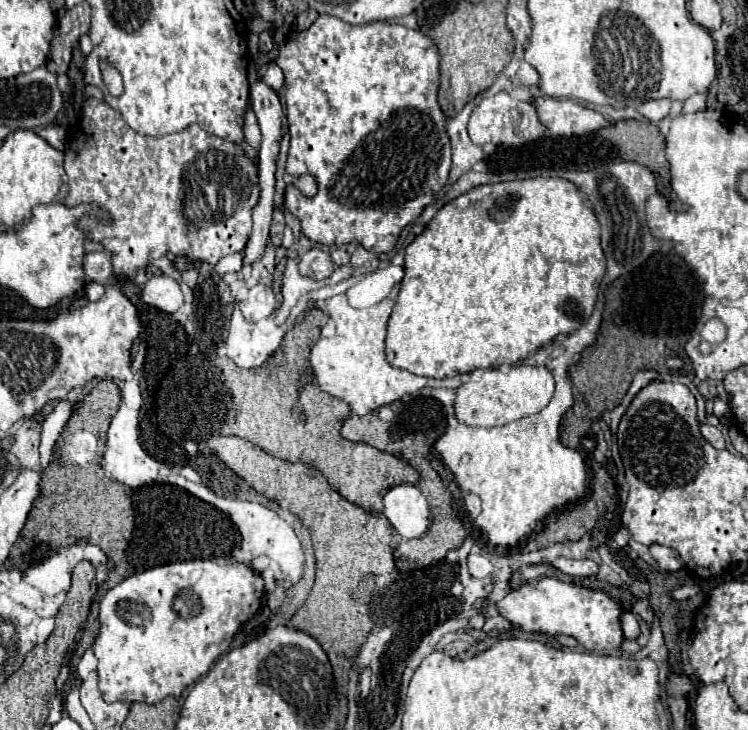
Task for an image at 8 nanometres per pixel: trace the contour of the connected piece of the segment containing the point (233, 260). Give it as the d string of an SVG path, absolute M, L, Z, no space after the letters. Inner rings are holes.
M242 252L238 254L230 254L230 256L224 256L216 266L214 270L218 272L218 276L224 276L228 272L236 272L242 268Z

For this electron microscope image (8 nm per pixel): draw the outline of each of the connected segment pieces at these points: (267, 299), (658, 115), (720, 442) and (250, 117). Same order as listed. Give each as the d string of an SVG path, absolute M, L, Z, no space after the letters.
M254 286L246 292L246 296L238 302L240 312L248 322L258 322L262 318L268 318L276 308L276 298L270 286Z
M648 100L646 104L640 104L638 106L638 112L650 120L652 124L660 122L662 118L668 116L668 110L670 110L670 100Z
M702 424L700 430L702 430L702 436L704 436L714 448L718 448L718 450L724 450L724 448L726 448L726 446L724 446L724 436L722 436L722 432L720 432L718 428L714 428L714 426L710 426L710 424Z
M250 106L246 108L246 114L244 114L244 138L248 144L252 144L254 148L258 148L261 142L261 132L258 128L258 122L256 122L256 116L254 112L250 110Z

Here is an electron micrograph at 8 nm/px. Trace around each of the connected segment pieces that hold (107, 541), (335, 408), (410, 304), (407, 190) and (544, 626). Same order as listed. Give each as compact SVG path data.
M100 380L92 392L74 408L76 416L74 420L70 420L64 428L64 432L60 434L56 446L54 446L54 460L48 464L48 468L42 472L42 482L40 482L40 496L34 500L34 506L28 514L28 522L22 530L22 538L24 540L32 540L34 544L48 544L52 548L68 548L80 540L86 540L90 544L100 546L110 558L114 554L118 554L120 550L126 550L130 538L132 538L132 530L134 530L134 508L132 508L132 500L130 496L126 496L126 486L120 482L114 482L106 476L102 476L102 472L98 472L100 462L102 462L102 452L104 452L104 442L106 442L106 432L110 426L112 416L118 412L120 408L120 388L110 382L110 380Z
M312 308L304 322L286 332L280 350L260 368L242 370L230 358L214 354L190 354L184 328L166 312L144 310L144 342L148 346L142 378L148 380L156 398L156 418L160 430L172 440L198 442L208 466L226 466L208 446L212 436L244 438L264 452L286 462L304 462L316 466L330 486L348 502L366 512L382 512L384 494L394 484L418 484L418 472L402 458L380 452L368 444L356 444L342 438L340 428L352 414L342 400L322 392L308 364L310 348L320 338L318 316L324 312Z
M528 178L516 182L476 186L470 192L448 202L442 210L438 210L438 214L424 228L424 232L416 236L414 242L406 248L404 270L406 274L402 280L402 288L394 304L392 316L388 320L386 358L392 366L408 370L412 374L428 378L446 378L452 374L466 374L476 368L492 368L504 362L516 364L520 360L526 360L530 354L534 354L546 342L554 340L558 334L570 334L584 326L592 316L598 298L598 288L606 274L606 258L600 246L600 224L588 202L578 192L578 188L564 178Z
M318 16L316 22L306 30L294 30L288 40L280 46L276 64L284 72L284 86L286 86L286 120L288 120L288 132L290 132L290 150L286 160L286 172L292 176L304 176L310 174L316 178L318 192L312 198L306 198L294 184L286 186L286 208L300 218L302 222L302 234L308 236L312 242L328 244L328 246L342 246L342 244L360 244L366 250L372 250L376 254L392 252L398 236L404 226L412 224L420 212L434 200L438 190L444 188L450 172L450 138L446 134L446 116L440 110L438 104L438 86L440 86L440 56L434 40L430 40L420 30L406 28L402 24L388 24L388 22L372 22L366 26L352 26L342 22L336 16Z
M542 578L538 582L524 584L496 606L506 620L510 620L514 626L520 626L526 632L566 634L576 638L584 648L598 654L618 650L624 640L620 622L622 606L616 600L612 600L606 592L562 582L558 578Z

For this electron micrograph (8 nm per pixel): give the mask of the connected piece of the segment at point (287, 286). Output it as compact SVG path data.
M286 262L286 270L284 270L284 284L282 284L282 306L276 310L276 322L286 322L288 320L288 314L290 310L294 308L296 300L300 296L304 296L304 292L310 292L310 290L316 290L324 284L336 284L338 282L338 270L322 280L322 282L316 282L316 280L310 280L310 278L304 278L300 276L300 272L296 270L296 262Z

